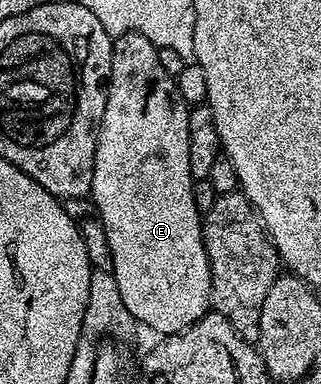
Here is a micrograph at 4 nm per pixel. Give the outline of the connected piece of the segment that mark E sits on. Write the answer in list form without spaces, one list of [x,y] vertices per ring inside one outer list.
[[[125,33],[113,38],[114,50],[112,51],[112,71],[110,81],[106,84],[106,110],[104,119],[98,128],[98,142],[96,143],[96,159],[94,160],[94,174],[92,175],[92,187],[90,197],[94,207],[98,211],[98,217],[104,223],[104,235],[108,235],[108,247],[112,247],[112,272],[116,279],[116,287],[120,287],[120,296],[124,299],[124,307],[133,315],[139,326],[147,325],[157,335],[167,333],[179,333],[192,323],[200,320],[205,313],[211,312],[210,303],[210,264],[208,263],[208,251],[204,247],[202,238],[203,214],[196,211],[196,203],[192,199],[192,187],[195,178],[188,163],[188,119],[190,109],[186,101],[178,94],[178,86],[175,78],[164,71],[160,63],[158,46],[151,43],[147,37],[139,33]]]

